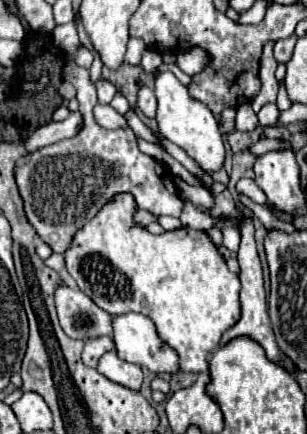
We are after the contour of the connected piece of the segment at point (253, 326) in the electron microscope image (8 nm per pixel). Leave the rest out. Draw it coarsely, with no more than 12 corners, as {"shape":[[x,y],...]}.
{"shape":[[239,212],[241,318],[235,336],[257,340],[267,358],[281,358],[267,314],[253,220]]}

